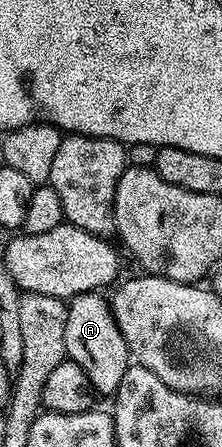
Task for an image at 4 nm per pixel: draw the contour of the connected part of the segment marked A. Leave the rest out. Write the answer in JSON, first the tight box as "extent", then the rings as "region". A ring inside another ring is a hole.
{"extent":[65,293,130,395],"region":[[[103,293],[79,294],[67,303],[65,355],[86,372],[93,391],[97,395],[115,395],[122,376],[130,365],[128,345],[112,315],[109,299]]]}

